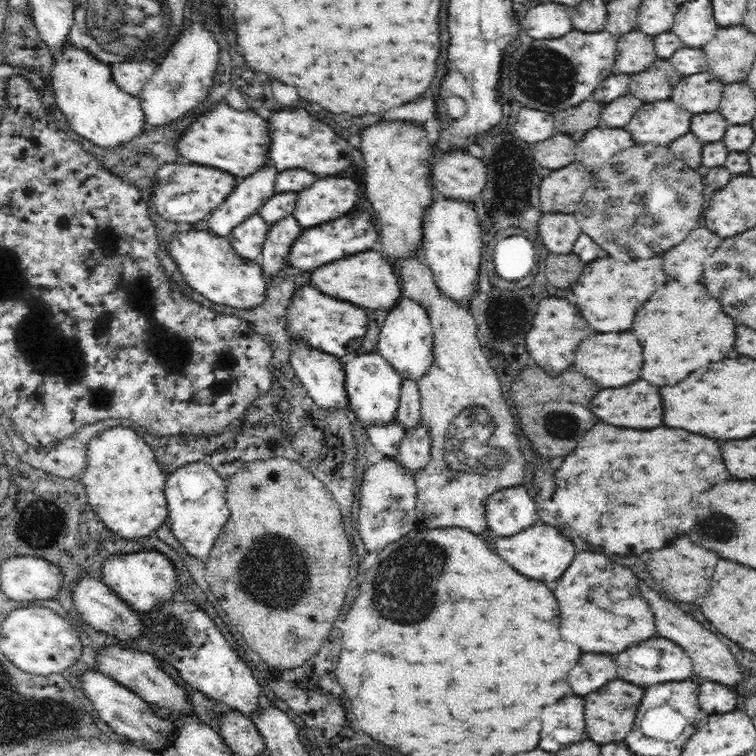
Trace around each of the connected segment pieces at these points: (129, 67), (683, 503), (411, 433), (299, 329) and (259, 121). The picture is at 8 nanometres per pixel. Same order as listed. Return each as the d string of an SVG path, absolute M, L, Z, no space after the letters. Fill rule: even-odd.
M152 60L122 61L109 65L116 84L132 96L139 96L158 66Z
M598 422L584 434L576 450L568 454L564 464L556 470L554 502L558 504L564 524L576 530L576 534L580 534L582 540L590 542L592 546L600 546L606 556L612 554L640 556L646 550L666 546L666 542L670 542L674 536L674 526L676 536L690 532L692 526L696 524L696 508L700 504L698 496L704 490L710 490L720 480L730 480L730 472L722 462L718 444L708 436L668 426L658 426L648 432L640 432L632 428L616 428L612 424ZM616 470L622 470L624 474L616 478L614 476Z
M418 424L416 428L405 430L405 435L400 444L399 462L410 472L418 472L426 468L432 456L432 441L425 424Z
M311 284L298 288L286 308L286 328L291 340L302 339L308 347L320 349L338 358L360 348L368 326L368 310L336 300L312 288Z
M220 102L208 114L198 116L192 122L192 128L188 128L188 132L178 142L178 152L180 156L196 164L214 166L232 172L236 176L250 176L252 172L268 164L268 144L270 144L270 134L264 118L260 118L252 110L240 112L230 108L226 102Z

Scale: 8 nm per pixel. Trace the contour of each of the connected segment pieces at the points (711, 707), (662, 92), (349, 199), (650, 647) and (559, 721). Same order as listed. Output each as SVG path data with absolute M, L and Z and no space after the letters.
M716 681L699 682L699 707L708 714L720 714L720 712L732 712L738 704L736 690Z
M656 58L648 70L631 74L629 92L643 102L668 100L680 76L670 64L670 60Z
M350 178L316 180L298 194L294 216L300 226L310 228L348 214L358 200L358 186Z
M656 634L650 640L640 642L632 648L626 648L624 652L620 652L616 656L616 664L618 664L618 678L632 682L636 686L642 686L642 688L648 688L648 686L658 684L658 682L670 682L670 680L680 682L680 680L691 679L692 676L695 676L689 654L674 644L672 640L656 638Z
M568 696L542 712L540 748L558 752L572 742L584 738L584 700L580 696Z

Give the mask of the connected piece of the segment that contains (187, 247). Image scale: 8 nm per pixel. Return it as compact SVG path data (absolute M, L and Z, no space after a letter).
M205 225L175 234L168 255L176 261L184 280L212 302L250 310L260 306L266 298L266 283L260 263L240 256L231 245L229 237L218 236Z

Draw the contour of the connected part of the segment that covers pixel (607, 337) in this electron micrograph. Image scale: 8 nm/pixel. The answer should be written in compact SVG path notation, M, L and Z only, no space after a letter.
M616 332L616 334L596 334L594 340L584 340L576 350L576 366L588 378L596 380L604 388L626 386L640 378L642 368L642 346L632 332Z

